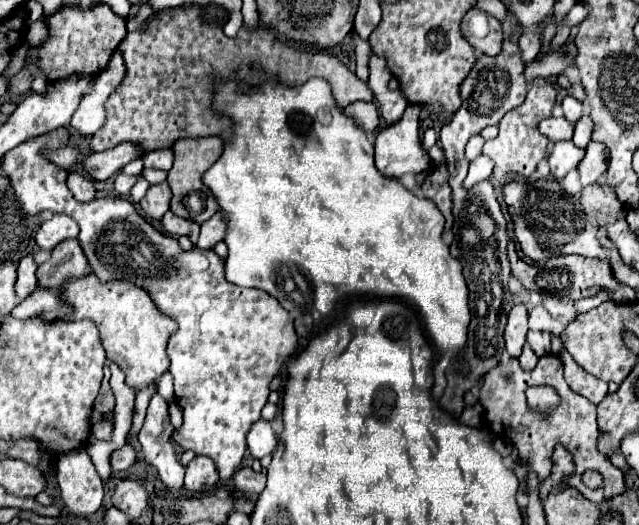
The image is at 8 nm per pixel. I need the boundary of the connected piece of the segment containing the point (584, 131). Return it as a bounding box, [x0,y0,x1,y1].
[572,112,594,148]

